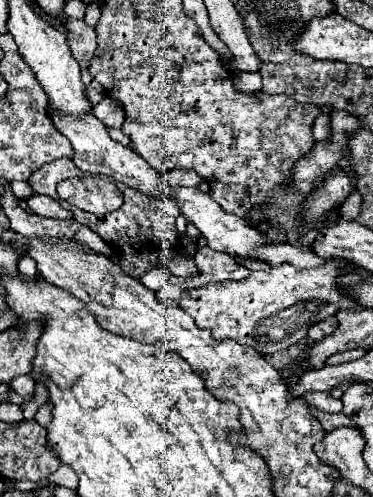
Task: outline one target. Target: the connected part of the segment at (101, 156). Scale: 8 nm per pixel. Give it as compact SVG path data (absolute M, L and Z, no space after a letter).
M48 107L48 115L54 123L54 127L64 133L72 147L74 147L74 163L78 169L82 171L88 171L88 173L100 173L100 175L108 175L112 177L114 181L120 181L140 193L148 193L148 197L164 197L166 193L160 189L164 181L164 175L158 171L158 169L152 169L152 165L148 165L148 161L144 161L134 149L130 147L124 147L120 145L118 141L110 139L108 131L106 131L106 125L102 121L98 121L96 117L92 115L84 115L80 119L74 119L74 117L54 117L52 115L52 109Z

